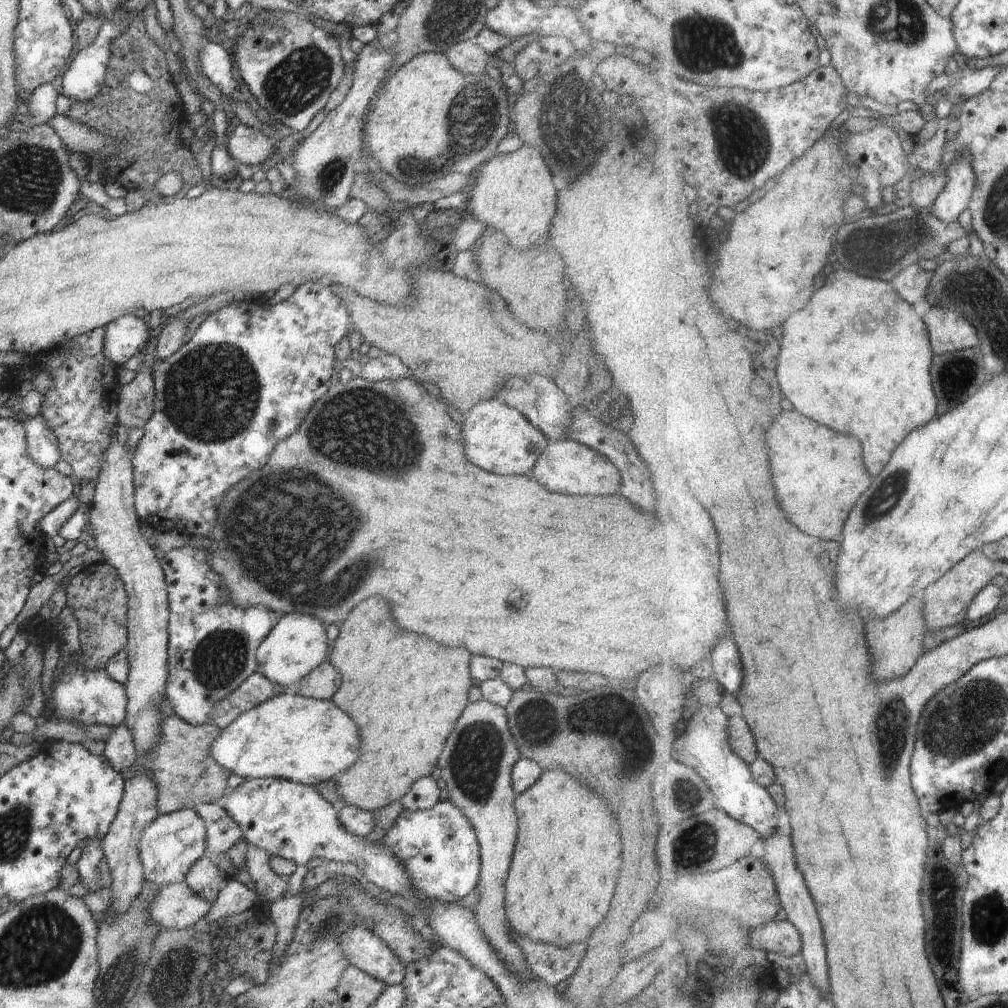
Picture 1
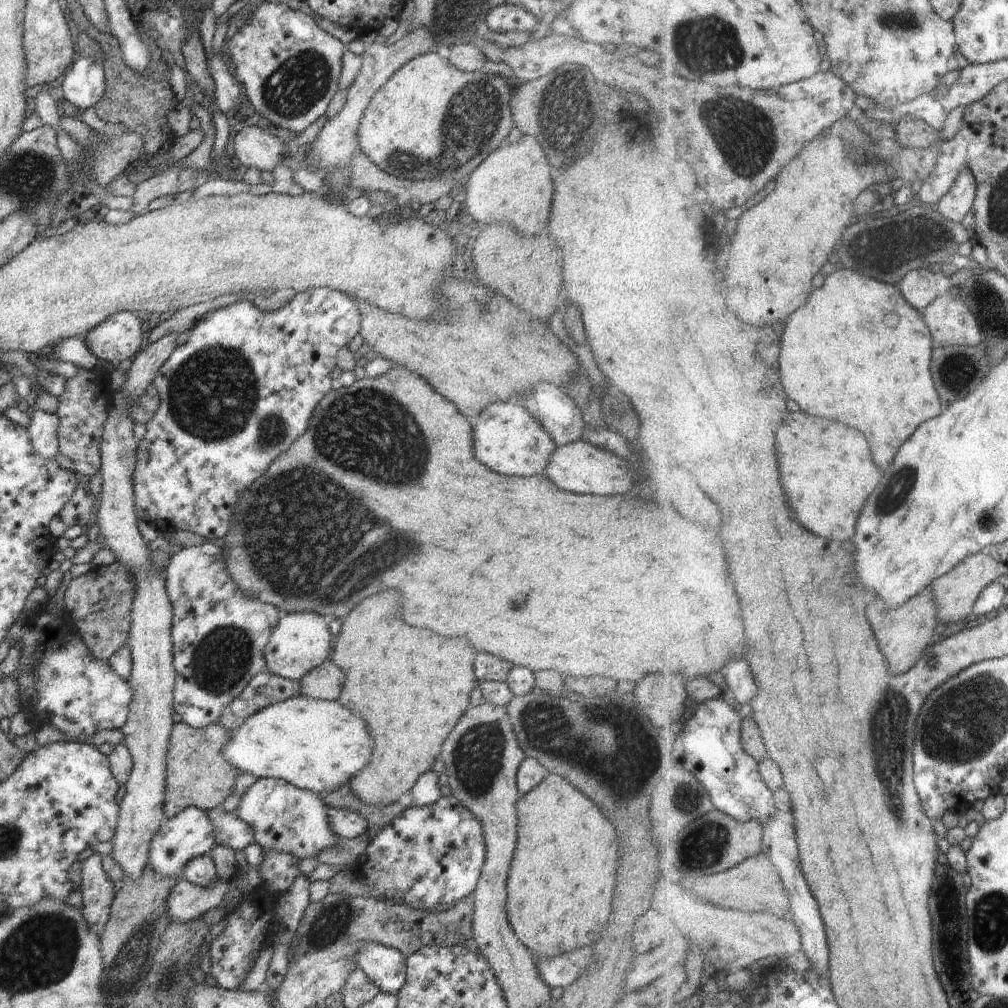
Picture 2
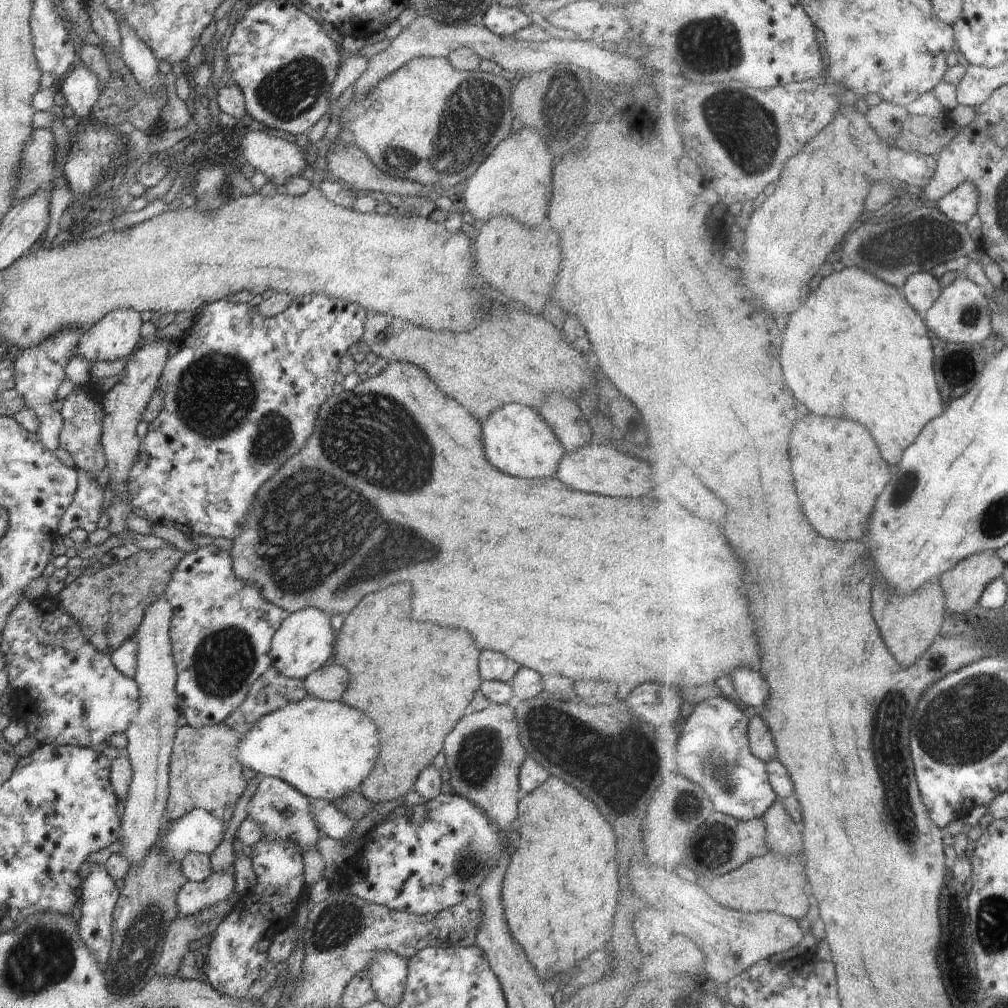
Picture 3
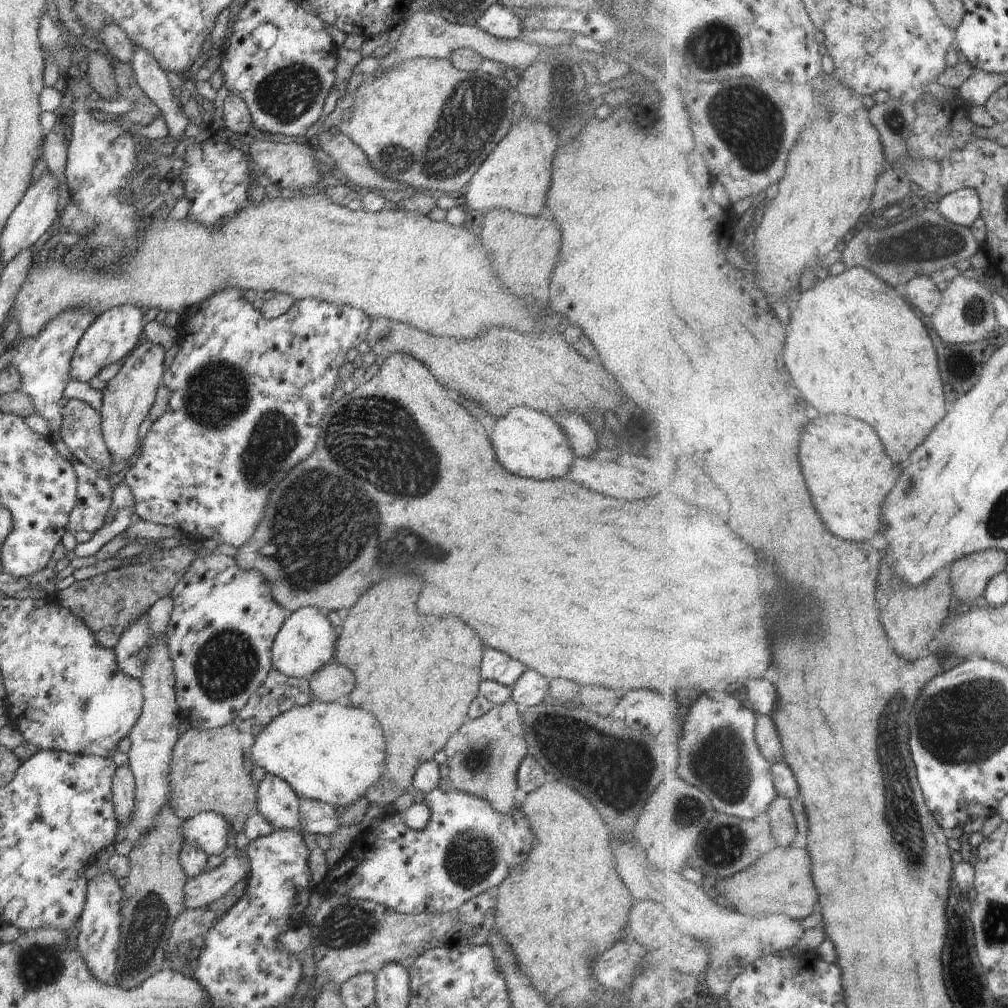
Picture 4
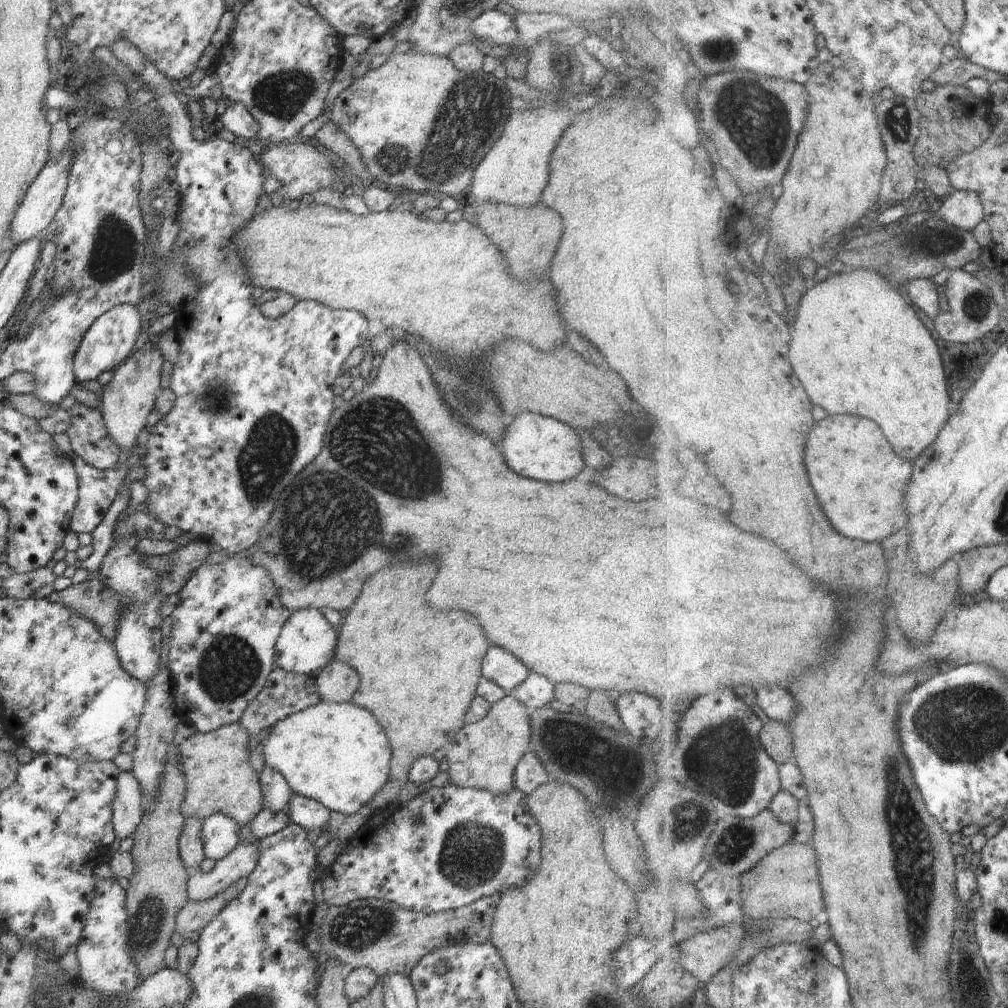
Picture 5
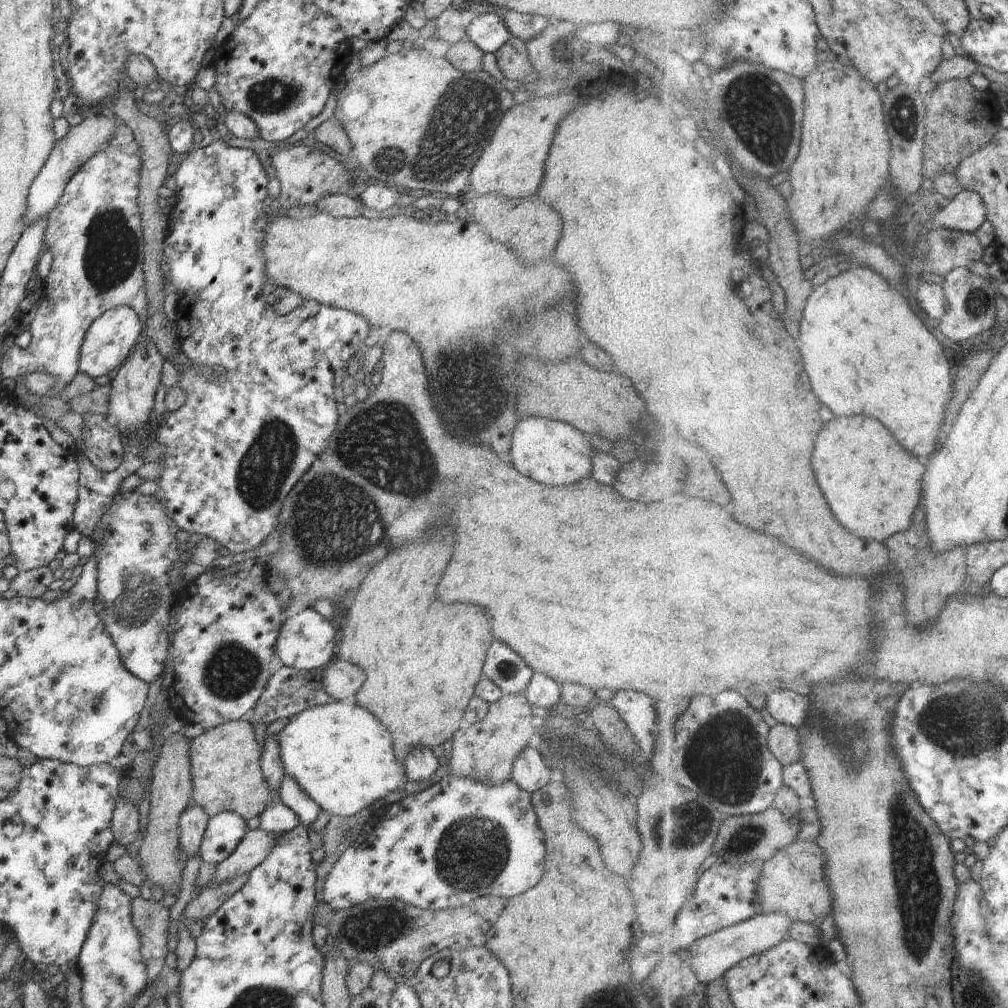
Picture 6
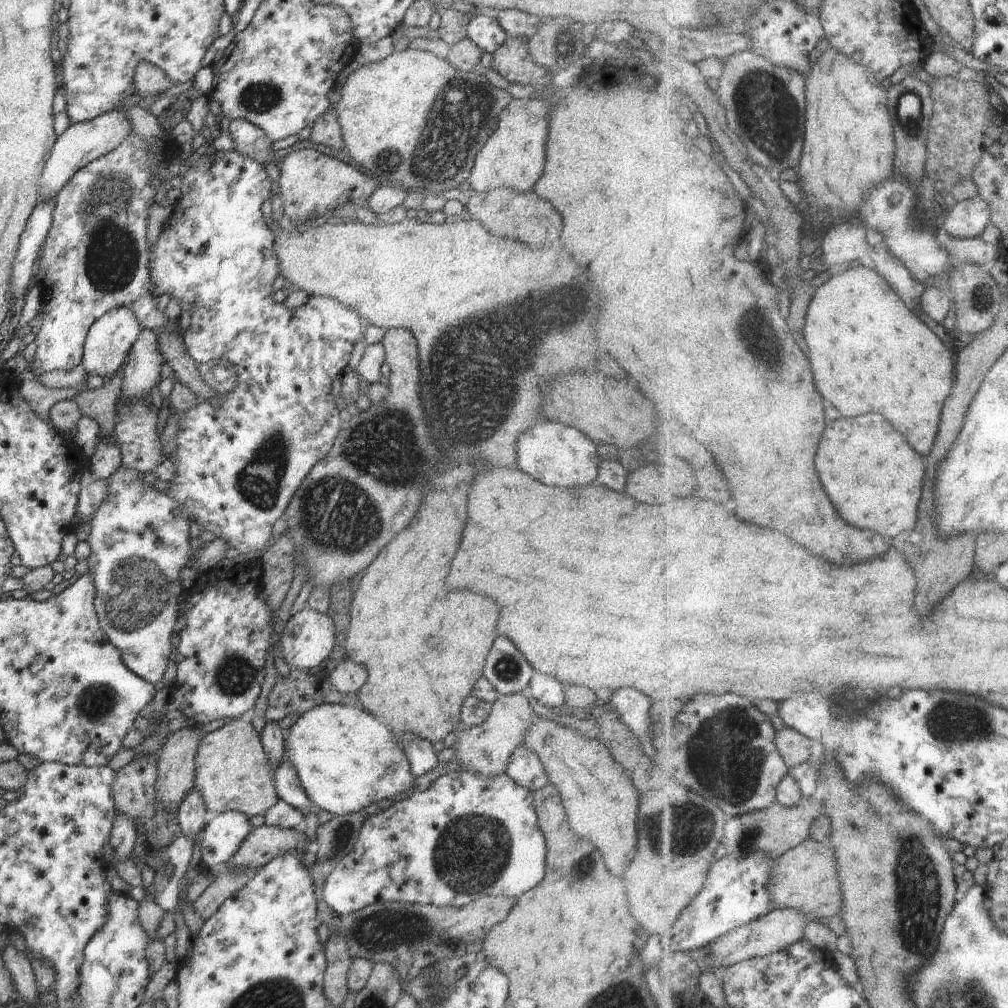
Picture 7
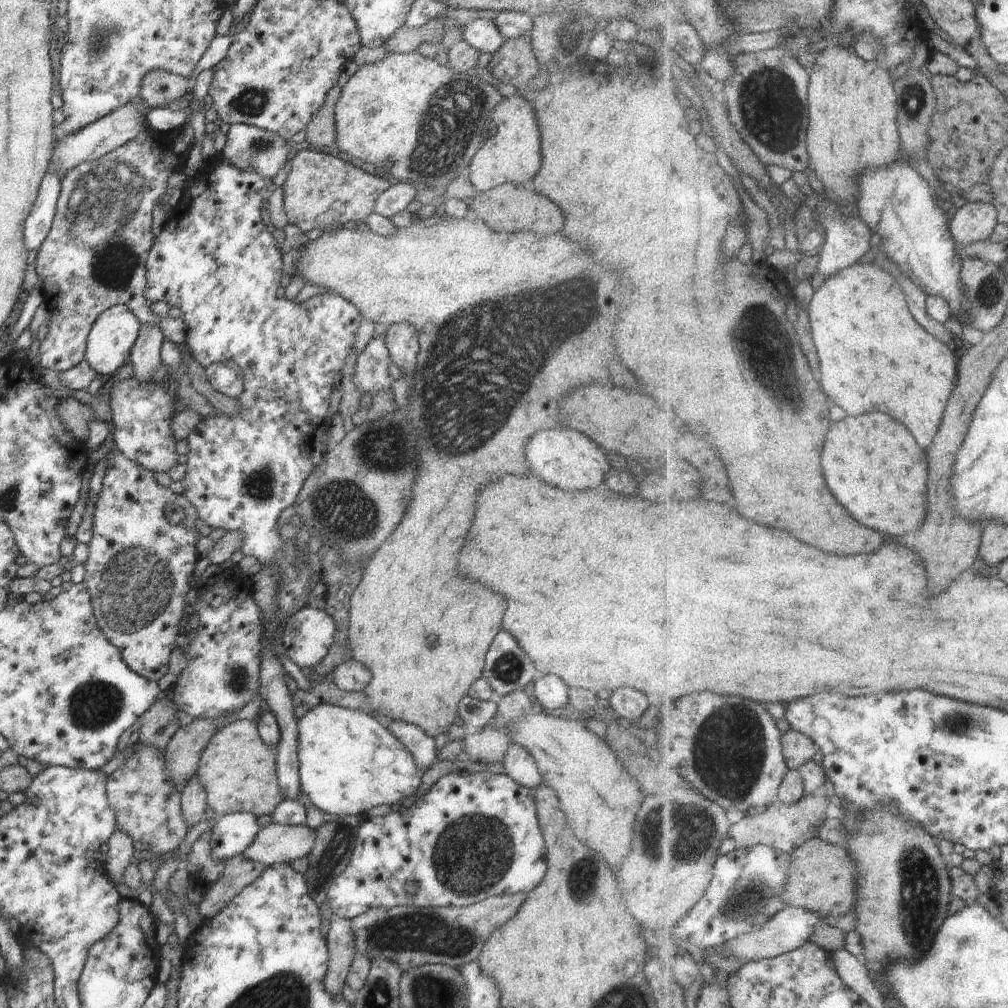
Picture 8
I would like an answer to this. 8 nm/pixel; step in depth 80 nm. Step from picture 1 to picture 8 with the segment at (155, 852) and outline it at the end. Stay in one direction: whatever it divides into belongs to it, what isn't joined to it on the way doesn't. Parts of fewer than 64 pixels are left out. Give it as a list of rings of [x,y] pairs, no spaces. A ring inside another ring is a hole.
[[[250,813],[221,815],[210,831],[213,857],[228,860],[230,857],[243,854],[261,829],[256,820],[257,816]]]

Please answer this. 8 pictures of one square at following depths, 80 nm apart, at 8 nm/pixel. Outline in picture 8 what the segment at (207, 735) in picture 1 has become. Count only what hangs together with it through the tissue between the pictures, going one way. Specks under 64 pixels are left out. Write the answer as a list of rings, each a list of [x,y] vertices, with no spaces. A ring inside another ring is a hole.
[[[238,719],[220,729],[203,750],[196,772],[206,789],[207,805],[220,816],[230,813],[271,816],[286,799],[277,777],[275,754],[276,750],[260,738],[253,721]]]

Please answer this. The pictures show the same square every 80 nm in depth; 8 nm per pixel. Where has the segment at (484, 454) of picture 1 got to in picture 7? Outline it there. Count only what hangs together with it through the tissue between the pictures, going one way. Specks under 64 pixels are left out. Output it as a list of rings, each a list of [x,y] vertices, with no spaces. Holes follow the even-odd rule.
[[[542,419],[518,440],[518,464],[520,470],[530,474],[542,484],[560,488],[588,486],[598,476],[597,445],[577,428]]]

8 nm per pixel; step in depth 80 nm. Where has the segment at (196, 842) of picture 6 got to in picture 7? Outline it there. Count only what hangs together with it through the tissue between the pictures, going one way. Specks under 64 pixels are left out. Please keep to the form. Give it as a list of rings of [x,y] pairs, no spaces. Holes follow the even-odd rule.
[[[193,788],[177,808],[177,819],[181,826],[181,834],[188,838],[198,840],[200,832],[202,832],[206,820],[207,808],[205,807],[204,799],[201,794]]]

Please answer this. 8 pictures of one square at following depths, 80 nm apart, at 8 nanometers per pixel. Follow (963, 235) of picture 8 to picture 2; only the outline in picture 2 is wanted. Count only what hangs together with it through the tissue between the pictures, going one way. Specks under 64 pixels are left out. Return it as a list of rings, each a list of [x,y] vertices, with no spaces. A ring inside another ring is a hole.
[[[962,170],[956,178],[956,184],[942,198],[938,210],[946,219],[961,223],[970,212],[974,212],[978,200],[979,185],[970,170]]]

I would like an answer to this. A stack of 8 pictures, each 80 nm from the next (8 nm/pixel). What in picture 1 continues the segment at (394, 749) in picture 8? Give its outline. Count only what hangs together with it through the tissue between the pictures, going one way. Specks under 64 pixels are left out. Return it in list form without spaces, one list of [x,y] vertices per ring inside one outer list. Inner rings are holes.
[[[291,690],[262,702],[248,712],[242,712],[230,726],[220,729],[220,736],[212,742],[208,754],[222,769],[244,779],[272,777],[316,789],[318,784],[334,779],[336,774],[342,774],[360,758],[360,738],[354,720],[348,718],[348,714],[344,714],[338,706],[330,701],[301,696]]]

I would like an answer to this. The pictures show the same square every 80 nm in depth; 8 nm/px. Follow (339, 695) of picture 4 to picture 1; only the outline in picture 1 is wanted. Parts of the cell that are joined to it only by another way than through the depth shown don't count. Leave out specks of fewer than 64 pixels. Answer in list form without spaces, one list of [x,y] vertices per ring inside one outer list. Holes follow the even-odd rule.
[[[325,661],[304,677],[294,690],[297,694],[310,699],[330,701],[336,694],[340,682],[342,676],[338,674],[338,670]]]

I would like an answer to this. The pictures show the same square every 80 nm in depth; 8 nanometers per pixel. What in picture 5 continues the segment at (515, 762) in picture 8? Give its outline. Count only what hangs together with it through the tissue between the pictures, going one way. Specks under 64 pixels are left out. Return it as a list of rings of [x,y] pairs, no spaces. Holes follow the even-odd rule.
[[[531,751],[526,753],[515,766],[514,787],[527,795],[549,781],[549,774],[544,765]]]

